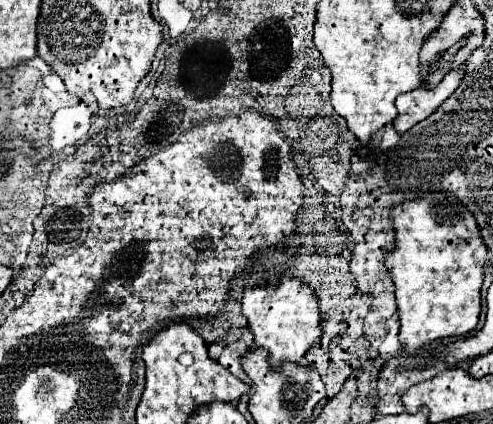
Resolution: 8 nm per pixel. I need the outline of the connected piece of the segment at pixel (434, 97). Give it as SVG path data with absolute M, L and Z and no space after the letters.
M452 70L452 74L446 74L446 78L436 86L436 88L416 88L410 94L400 94L396 98L396 108L398 108L398 118L392 122L392 126L396 128L398 134L404 134L406 130L410 130L412 126L416 126L418 122L422 122L424 118L428 118L430 114L434 114L434 110L454 94L454 90L460 86L464 74L460 74L458 70Z

